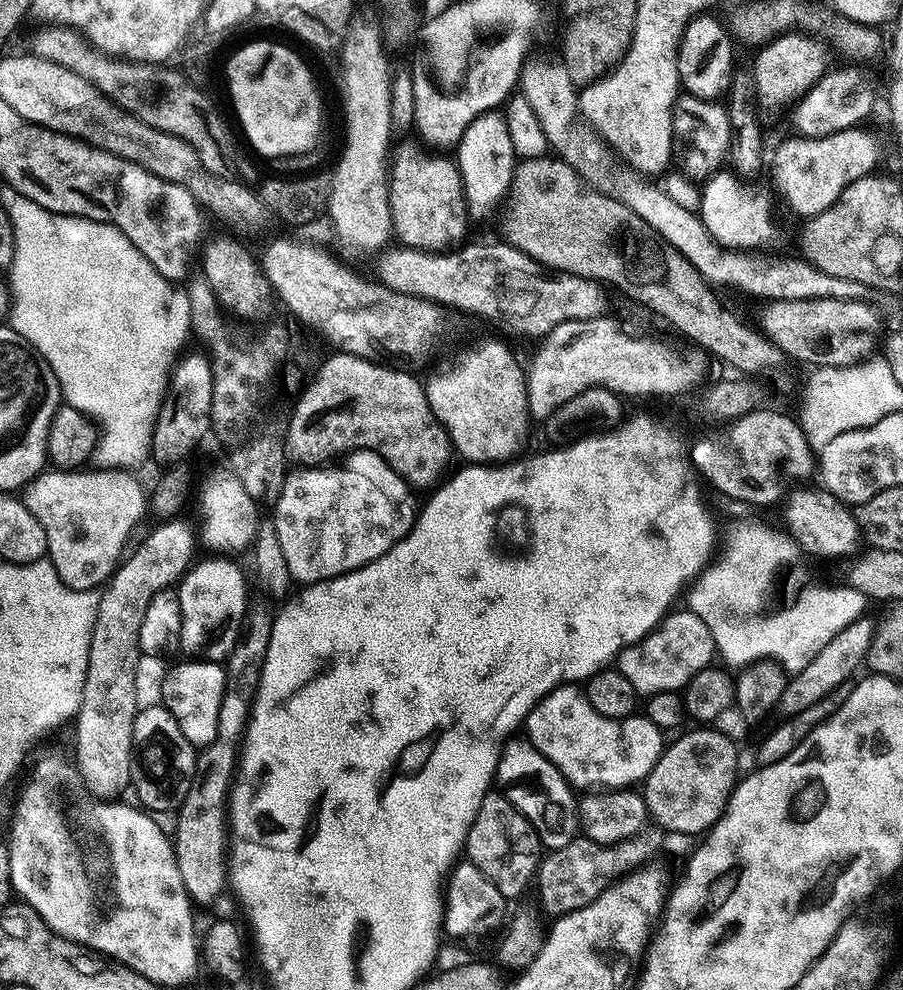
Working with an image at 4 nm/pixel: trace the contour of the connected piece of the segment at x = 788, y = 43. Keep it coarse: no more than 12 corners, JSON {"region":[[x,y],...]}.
{"region":[[812,34],[768,41],[750,67],[756,103],[791,109],[829,71]]}

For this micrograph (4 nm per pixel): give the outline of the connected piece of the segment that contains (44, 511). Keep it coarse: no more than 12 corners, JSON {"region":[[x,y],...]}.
{"region":[[45,470],[22,489],[47,559],[99,589],[146,512],[131,471]]}

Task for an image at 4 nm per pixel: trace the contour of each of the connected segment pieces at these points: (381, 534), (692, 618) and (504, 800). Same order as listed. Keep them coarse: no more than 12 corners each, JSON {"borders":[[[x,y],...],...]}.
{"borders":[[[377,452],[285,475],[271,519],[289,574],[374,562],[416,521]],[[691,610],[668,615],[618,667],[641,697],[680,692],[716,643]],[[490,790],[464,843],[505,898],[523,897],[542,859],[534,826]]]}

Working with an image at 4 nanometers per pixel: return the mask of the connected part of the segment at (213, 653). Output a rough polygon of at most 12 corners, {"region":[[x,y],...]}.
{"region":[[232,558],[178,584],[180,648],[227,661],[250,607]]}

